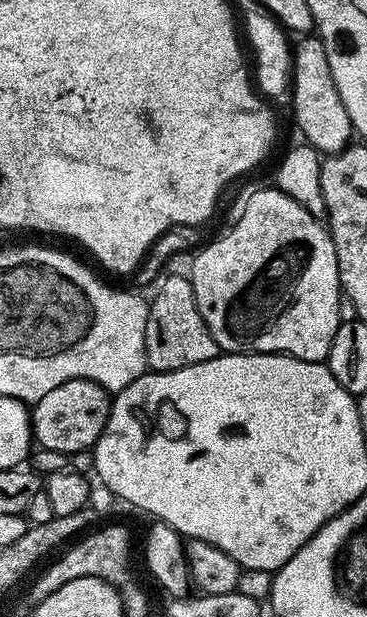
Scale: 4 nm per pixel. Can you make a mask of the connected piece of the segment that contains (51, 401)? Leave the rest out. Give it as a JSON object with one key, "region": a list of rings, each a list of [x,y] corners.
{"region":[[[72,380],[47,390],[31,408],[33,438],[49,452],[81,452],[92,449],[109,417],[110,393],[93,380]]]}

